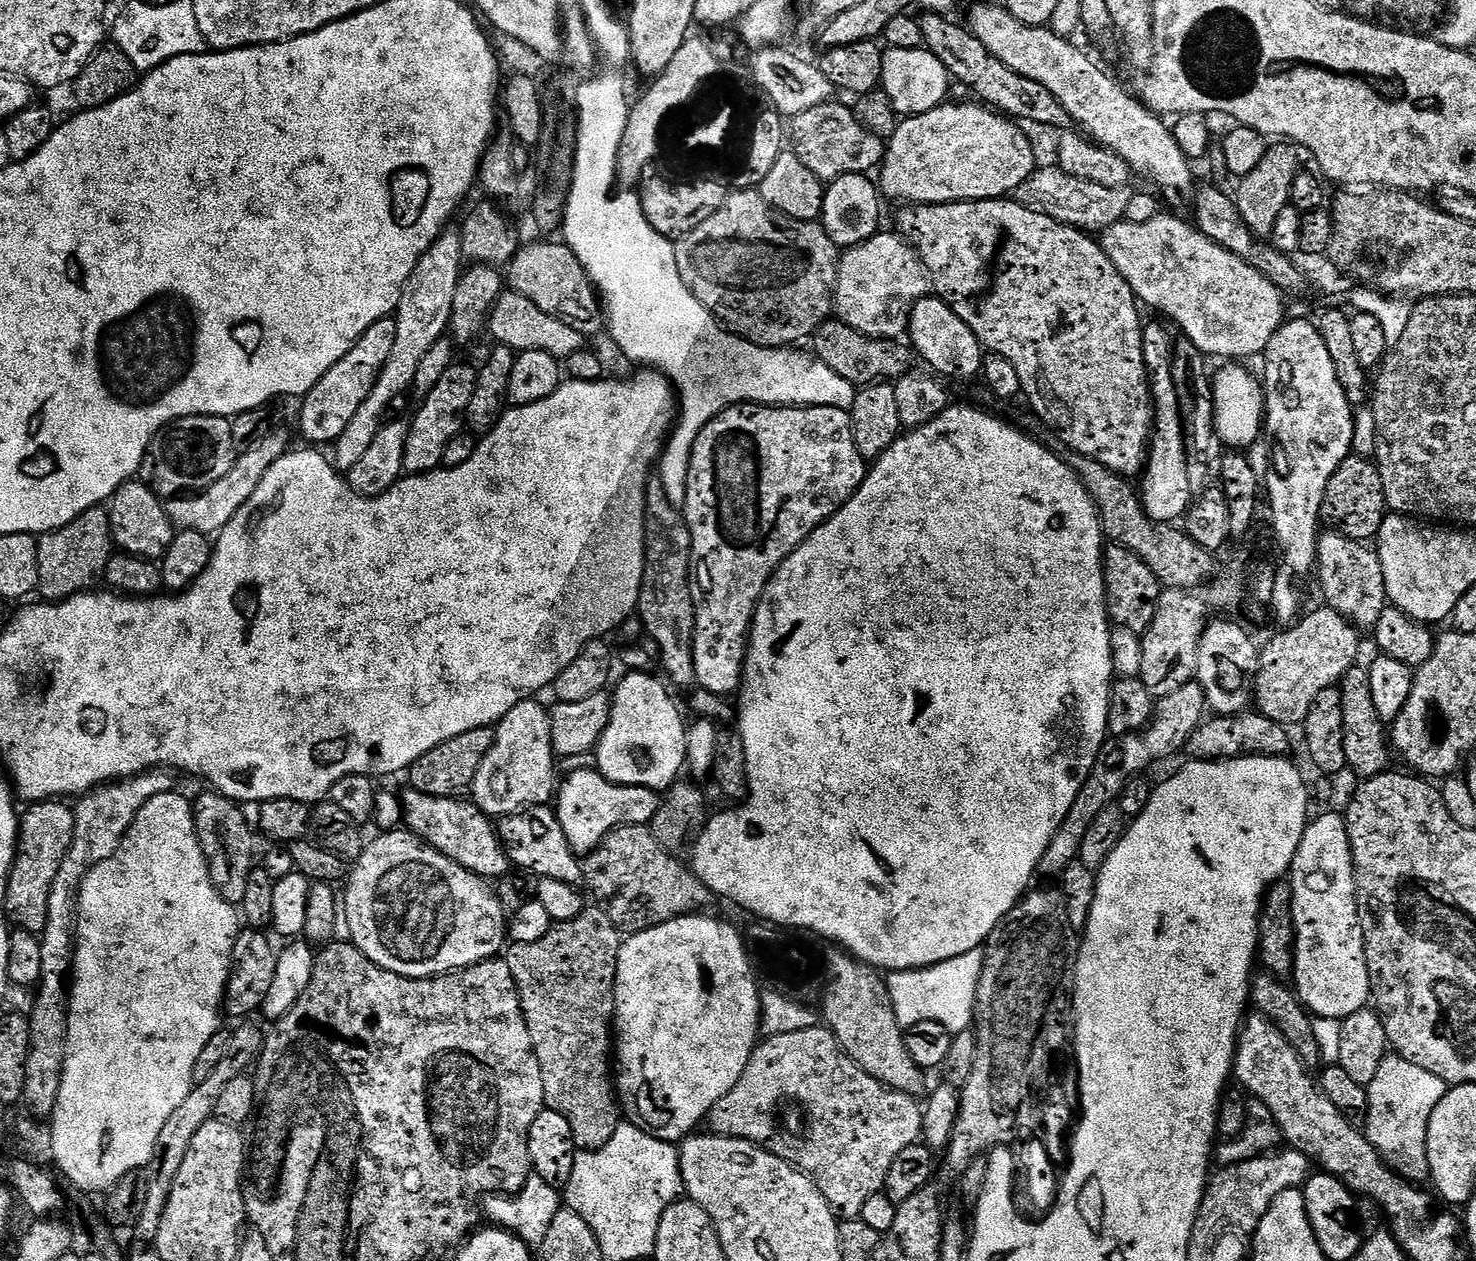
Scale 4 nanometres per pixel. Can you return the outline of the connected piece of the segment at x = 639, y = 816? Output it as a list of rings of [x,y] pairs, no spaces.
[[[597,769],[576,771],[559,785],[556,813],[567,841],[579,856],[586,856],[600,847],[601,842],[618,827],[626,824],[649,825],[660,809],[661,795],[653,788],[630,787],[610,783]]]

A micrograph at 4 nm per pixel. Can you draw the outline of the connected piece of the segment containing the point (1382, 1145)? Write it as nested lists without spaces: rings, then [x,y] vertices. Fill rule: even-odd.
[[[1389,1054],[1384,1057],[1374,1082],[1367,1084],[1368,1114],[1366,1117],[1366,1135],[1386,1161],[1389,1168],[1417,1186],[1424,1186],[1431,1181],[1430,1158],[1426,1150],[1428,1123],[1442,1098],[1448,1093],[1449,1085],[1445,1084],[1438,1074],[1406,1062],[1406,1058]]]

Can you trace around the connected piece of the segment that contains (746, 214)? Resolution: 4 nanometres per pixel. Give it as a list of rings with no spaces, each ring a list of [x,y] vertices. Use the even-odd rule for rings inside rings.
[[[756,190],[733,191],[726,198],[722,210],[718,210],[718,214],[714,214],[711,218],[706,218],[706,223],[708,223],[708,240],[694,244],[692,250],[686,254],[684,262],[688,264],[690,270],[694,270],[692,280],[698,280],[698,282],[706,280],[708,282],[708,290],[698,290],[698,288],[695,288],[693,292],[708,292],[706,310],[710,310],[713,316],[720,321],[721,325],[727,326],[735,335],[758,345],[759,348],[786,348],[799,345],[799,340],[805,339],[804,341],[807,341],[809,337],[821,328],[824,321],[833,315],[836,279],[838,278],[842,252],[834,241],[831,240],[822,223],[814,220],[795,220],[789,216],[783,216],[778,210],[774,210],[768,205],[760,197],[759,191]]]

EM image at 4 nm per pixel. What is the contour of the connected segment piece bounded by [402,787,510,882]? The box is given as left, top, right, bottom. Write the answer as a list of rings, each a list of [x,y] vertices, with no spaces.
[[[411,787],[405,792],[402,796],[402,824],[407,831],[485,881],[496,882],[509,875],[510,861],[500,845],[497,825],[484,815],[482,809],[455,796],[431,796]]]

